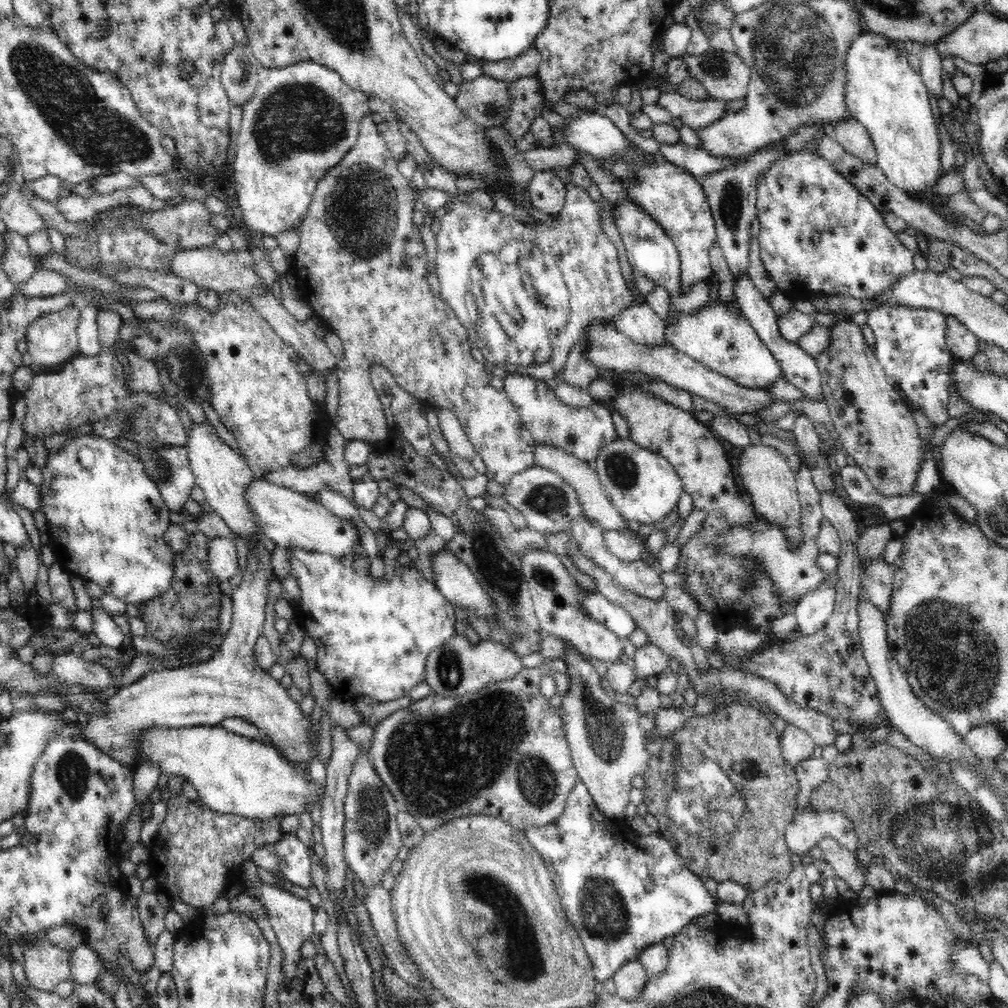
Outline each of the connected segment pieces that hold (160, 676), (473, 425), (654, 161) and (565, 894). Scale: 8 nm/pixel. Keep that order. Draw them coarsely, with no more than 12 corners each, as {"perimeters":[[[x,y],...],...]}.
{"perimeters":[[[270,552],[248,556],[219,649],[148,671],[77,722],[134,766],[138,731],[241,718],[295,764],[312,718],[258,668]],[[368,114],[296,229],[346,348],[335,427],[391,435],[380,363],[505,484],[535,440],[432,293],[417,190]],[[630,141],[604,168],[672,239],[679,292],[713,274],[700,181]],[[582,780],[524,830],[602,983],[720,901]]]}

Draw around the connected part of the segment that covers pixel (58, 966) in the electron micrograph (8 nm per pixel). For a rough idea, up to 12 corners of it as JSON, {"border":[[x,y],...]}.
{"border":[[42,940],[27,942],[24,975],[53,992],[72,978],[72,952]]}

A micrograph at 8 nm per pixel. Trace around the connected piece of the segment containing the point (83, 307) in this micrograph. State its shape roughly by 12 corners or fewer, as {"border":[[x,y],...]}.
{"border":[[83,298],[79,306],[79,354],[102,352],[99,343],[99,310]]}

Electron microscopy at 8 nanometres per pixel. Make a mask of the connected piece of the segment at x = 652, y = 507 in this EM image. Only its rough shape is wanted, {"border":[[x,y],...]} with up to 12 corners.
{"border":[[617,437],[592,464],[614,510],[654,525],[682,482],[658,453]]}

